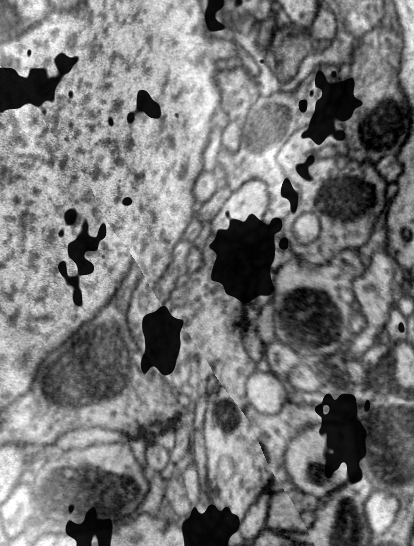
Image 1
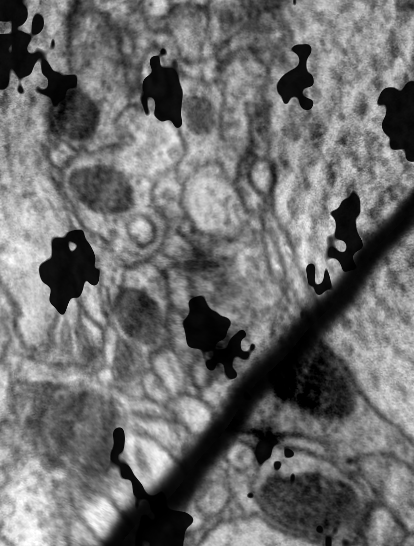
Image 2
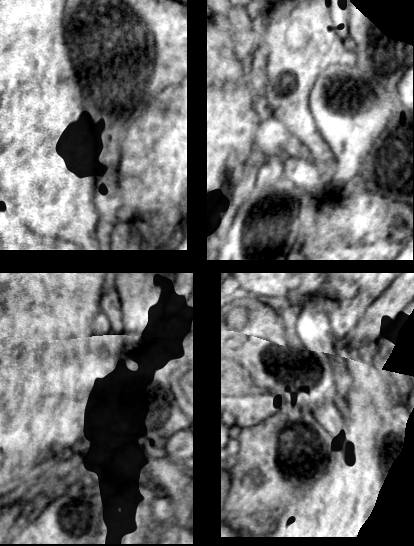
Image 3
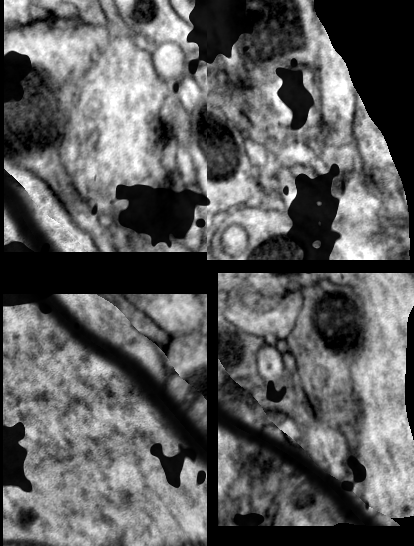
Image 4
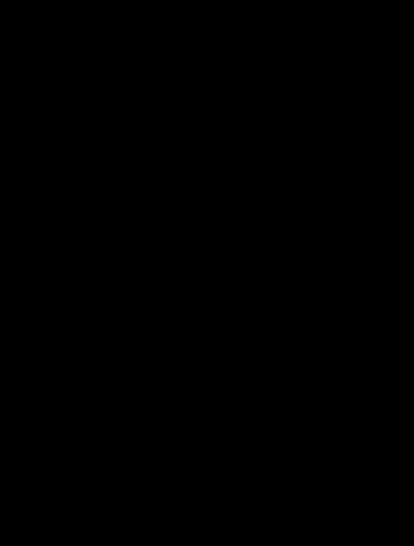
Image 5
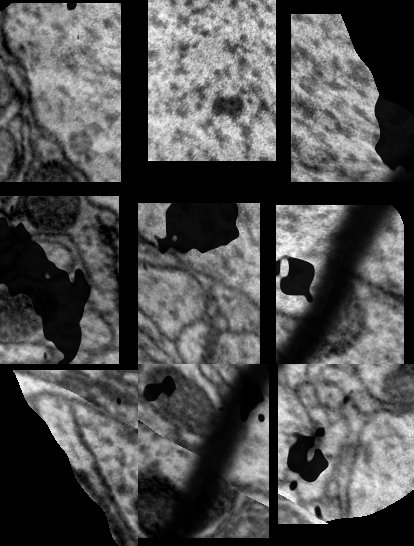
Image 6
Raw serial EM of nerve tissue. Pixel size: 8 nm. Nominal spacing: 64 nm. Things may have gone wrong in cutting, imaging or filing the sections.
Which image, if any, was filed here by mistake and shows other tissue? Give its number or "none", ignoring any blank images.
none

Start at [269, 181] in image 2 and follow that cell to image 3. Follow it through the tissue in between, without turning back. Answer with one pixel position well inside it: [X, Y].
[99, 325]

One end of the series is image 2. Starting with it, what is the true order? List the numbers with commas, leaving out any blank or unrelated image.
2, 1, 4, 3, 6

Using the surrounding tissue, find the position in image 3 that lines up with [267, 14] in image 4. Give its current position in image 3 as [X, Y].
[405, 159]

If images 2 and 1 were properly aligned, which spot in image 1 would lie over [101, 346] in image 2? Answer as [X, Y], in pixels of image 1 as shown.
[365, 367]

